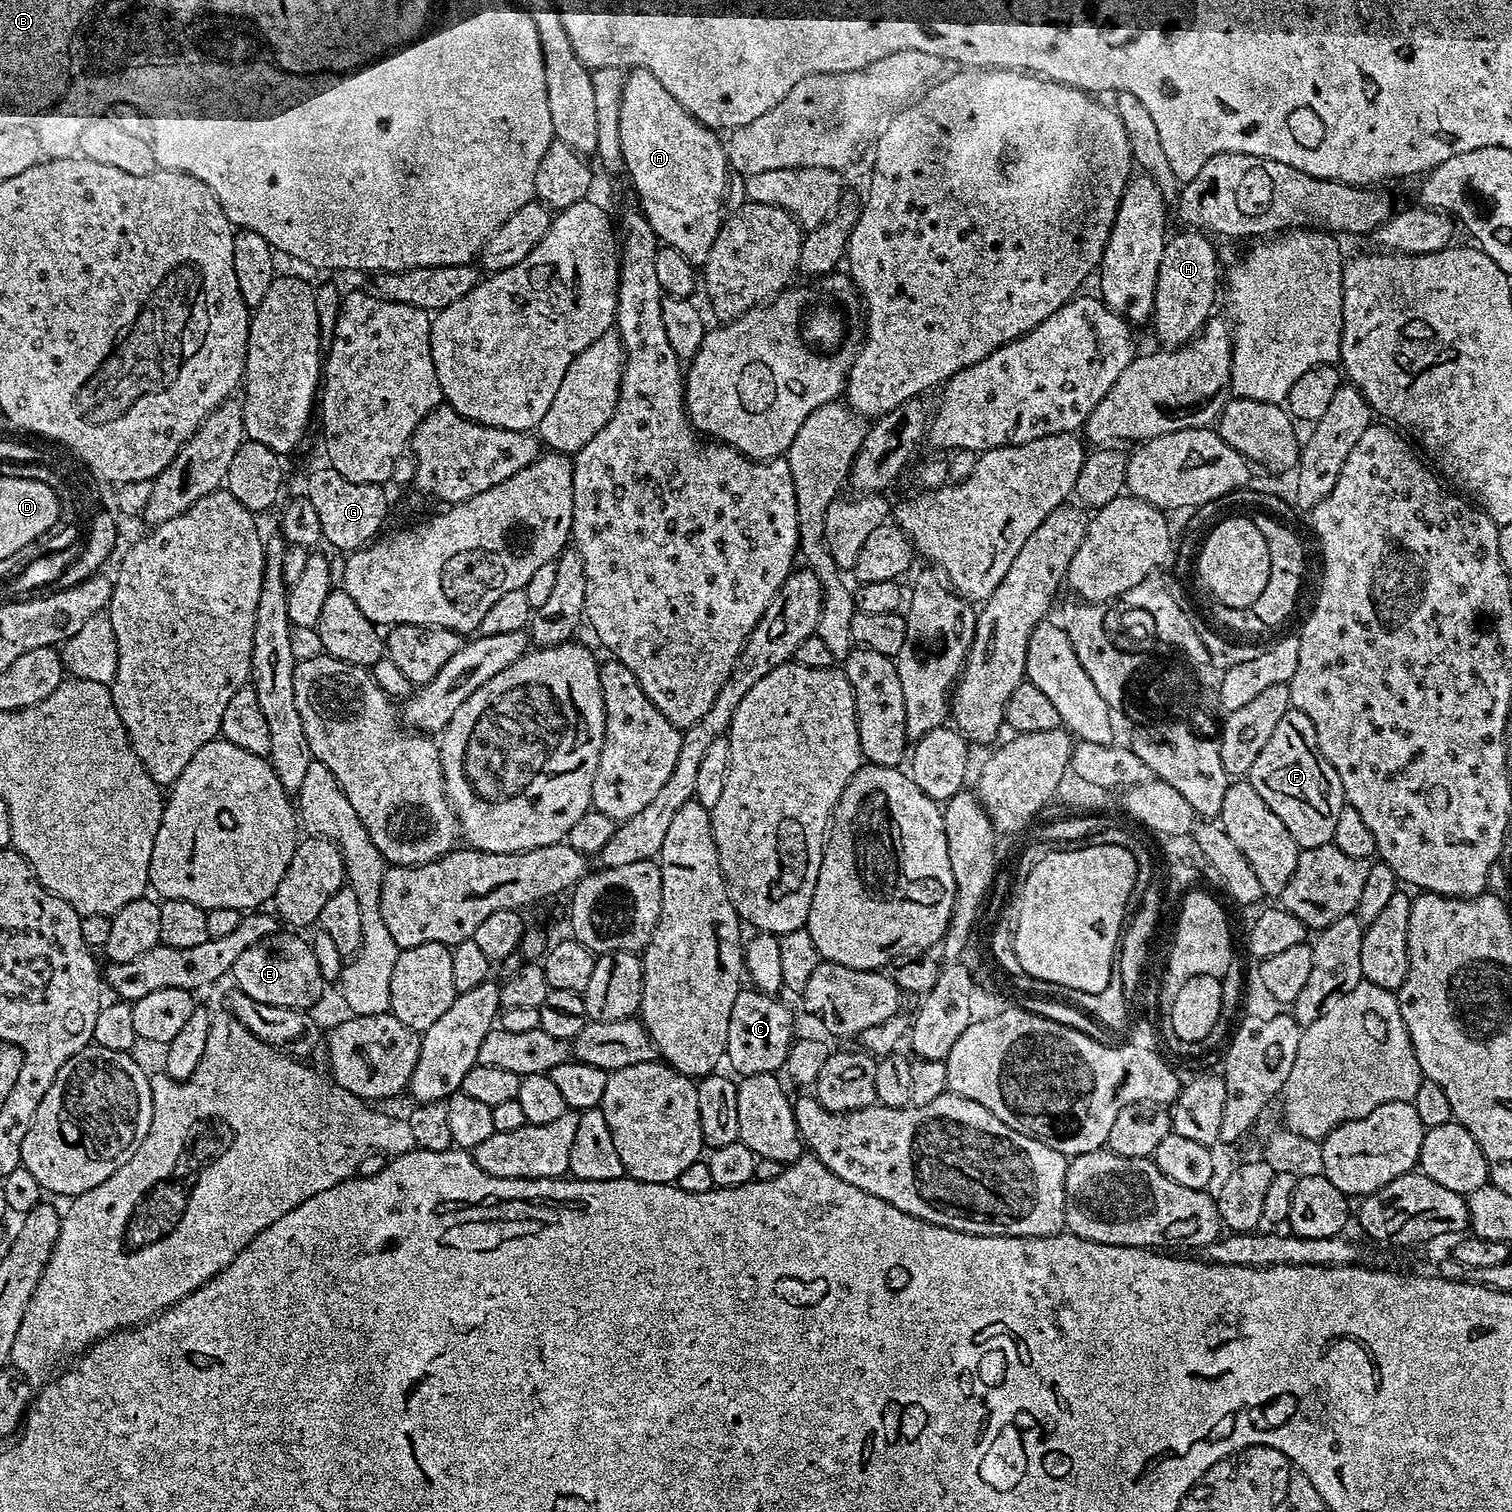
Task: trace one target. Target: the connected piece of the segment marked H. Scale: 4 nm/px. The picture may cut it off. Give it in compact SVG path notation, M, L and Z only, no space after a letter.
M1182 230L1167 241L1157 274L1153 302L1156 336L1161 345L1179 348L1197 336L1207 320L1212 319L1216 304L1216 287L1222 284L1222 268L1216 265L1216 248L1200 230Z

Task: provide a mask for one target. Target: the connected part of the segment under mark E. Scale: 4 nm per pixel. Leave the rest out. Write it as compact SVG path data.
M283 934L246 950L238 958L230 974L238 982L236 986L239 991L255 1001L266 1002L267 1005L310 1010L319 1002L326 989L311 945L306 940Z

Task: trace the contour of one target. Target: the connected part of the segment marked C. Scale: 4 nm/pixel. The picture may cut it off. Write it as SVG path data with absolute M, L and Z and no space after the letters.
M741 990L738 998L734 998L734 1006L730 1006L730 1030L726 1030L726 1064L740 1078L767 1072L779 1073L788 1063L794 1039L791 1010L776 1000L780 998L775 995L751 991Z

